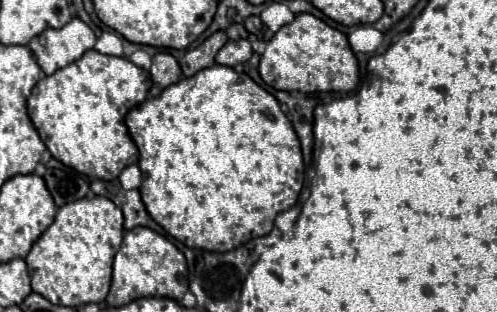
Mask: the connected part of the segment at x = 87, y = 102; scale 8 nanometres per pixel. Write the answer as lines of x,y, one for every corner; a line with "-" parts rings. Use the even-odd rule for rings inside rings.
88,50
84,52
82,58
78,58
76,62
68,64
66,68
50,76
44,76
32,88
32,94
28,98
28,114
42,142
46,144
46,148
56,160
86,176
94,176
100,180
114,180
126,166
138,162
138,148
128,134
124,118
126,118
126,112
134,108
134,104
146,100
150,86
152,86
150,72
134,66
128,58
106,56
106,54
100,54
98,50

